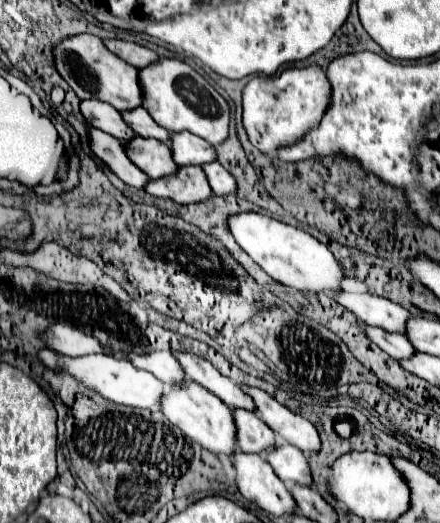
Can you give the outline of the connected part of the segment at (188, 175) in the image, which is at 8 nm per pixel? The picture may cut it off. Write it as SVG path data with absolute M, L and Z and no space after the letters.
M195 165L179 167L177 173L169 175L169 177L151 179L145 185L145 191L153 197L173 199L175 203L181 203L181 205L203 201L205 197L209 197L213 193L209 189L209 183L205 181L203 169L199 169Z

